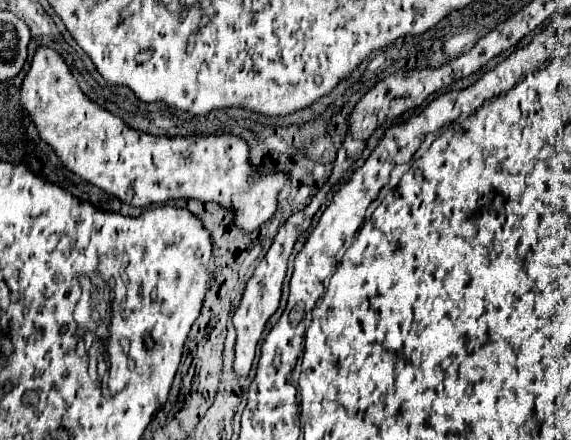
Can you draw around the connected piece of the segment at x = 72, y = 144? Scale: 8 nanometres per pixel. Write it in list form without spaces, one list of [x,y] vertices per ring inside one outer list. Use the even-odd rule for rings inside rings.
[[[39,48],[31,68],[21,86],[23,108],[33,118],[41,138],[51,144],[63,164],[91,182],[93,186],[117,196],[121,202],[131,206],[151,206],[161,204],[171,198],[197,198],[201,202],[219,202],[235,210],[235,226],[245,232],[255,232],[269,220],[277,210],[277,196],[289,182],[287,174],[271,174],[255,178],[249,164],[249,148],[241,136],[235,134],[209,134],[209,136],[151,136],[147,132],[127,126],[119,116],[91,102],[77,86],[73,74],[69,72],[65,60],[51,48]]]

